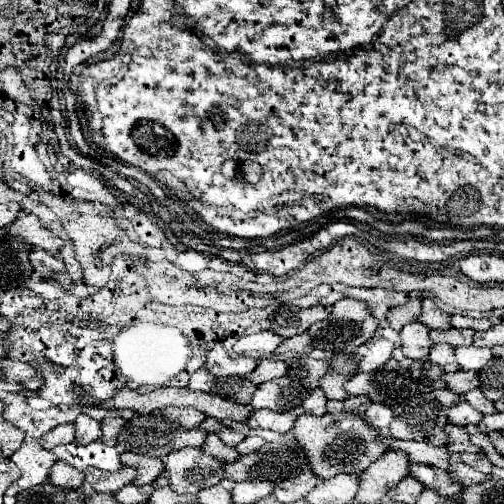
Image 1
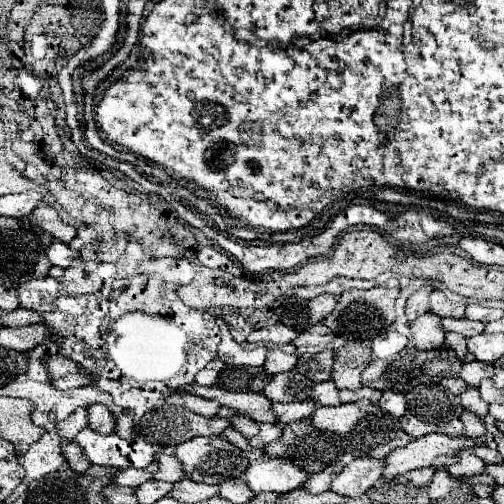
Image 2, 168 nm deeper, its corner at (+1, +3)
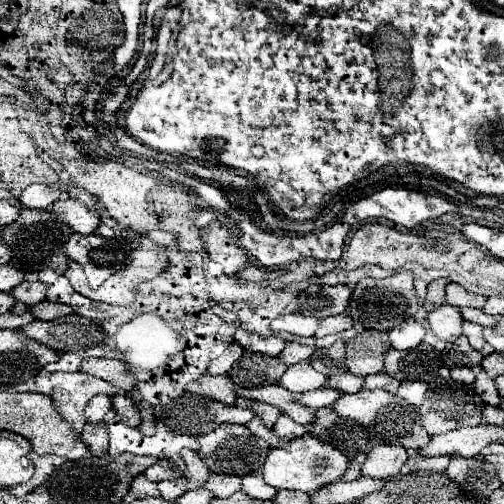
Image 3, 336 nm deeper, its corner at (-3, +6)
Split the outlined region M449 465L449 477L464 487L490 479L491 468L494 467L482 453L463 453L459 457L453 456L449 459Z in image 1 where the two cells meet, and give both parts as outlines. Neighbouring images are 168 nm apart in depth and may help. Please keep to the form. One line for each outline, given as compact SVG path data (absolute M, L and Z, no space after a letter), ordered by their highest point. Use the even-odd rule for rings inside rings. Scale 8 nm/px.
M463 453L459 456L459 459L474 468L474 470L487 475L490 475L491 468L494 467L491 461L482 453Z
M453 456L452 459L449 459L449 465L449 477L453 479L453 482L457 482L457 484L461 484L464 487L490 479L491 477L478 470L474 470L474 468L462 462L457 456Z

